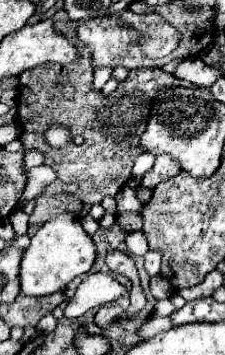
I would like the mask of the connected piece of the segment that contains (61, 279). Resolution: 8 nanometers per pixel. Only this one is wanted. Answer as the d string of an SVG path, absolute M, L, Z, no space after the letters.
M59 214L45 222L35 236L31 238L29 248L23 254L21 270L19 270L19 282L21 282L21 294L25 296L49 296L57 290L65 290L67 284L79 276L91 270L95 260L95 246L91 236L81 228L79 218L71 214Z

